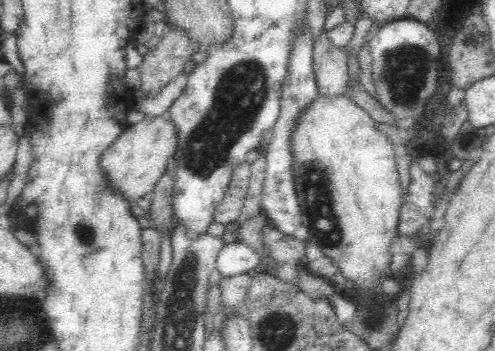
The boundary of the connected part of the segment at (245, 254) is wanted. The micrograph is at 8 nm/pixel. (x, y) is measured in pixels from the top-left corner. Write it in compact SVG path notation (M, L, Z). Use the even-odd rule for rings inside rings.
M237 241L225 244L216 257L216 268L222 278L246 274L259 265L259 254Z

